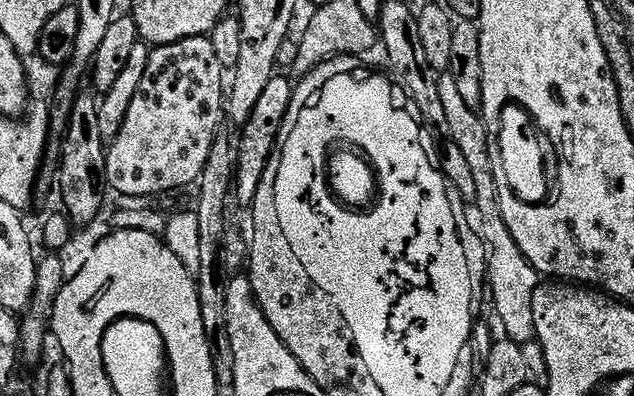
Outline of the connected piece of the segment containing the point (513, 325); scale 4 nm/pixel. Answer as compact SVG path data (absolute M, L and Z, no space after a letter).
M443 74L439 78L438 88L448 129L452 129L452 141L460 145L460 153L464 153L464 158L468 160L468 166L472 169L472 178L476 180L476 197L472 203L473 206L478 206L478 215L482 218L482 243L486 246L486 267L490 270L490 291L494 294L494 311L498 314L503 329L506 330L503 331L505 338L526 345L529 339L531 342L535 338L532 293L540 285L540 276L518 248L518 239L510 232L511 224L501 216L494 176L492 137L486 131L482 115L465 103L464 96L457 91L456 81L450 74Z

